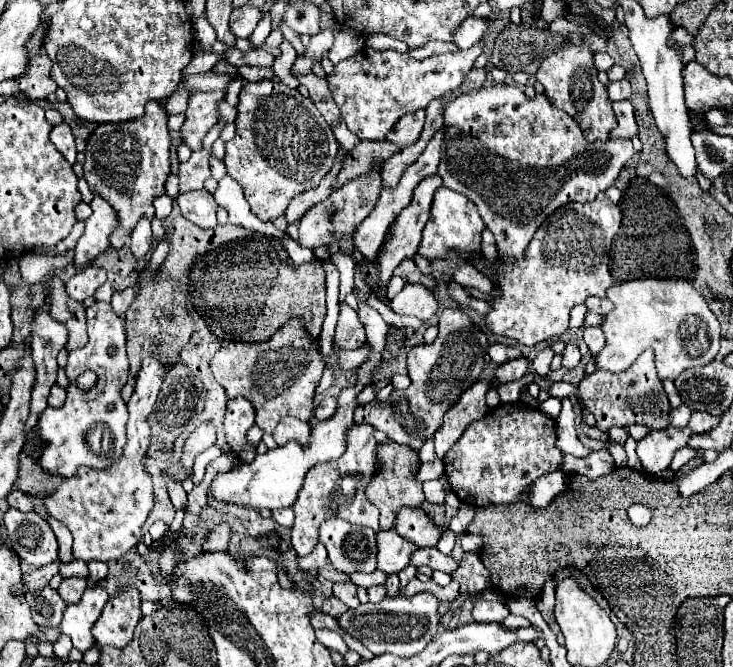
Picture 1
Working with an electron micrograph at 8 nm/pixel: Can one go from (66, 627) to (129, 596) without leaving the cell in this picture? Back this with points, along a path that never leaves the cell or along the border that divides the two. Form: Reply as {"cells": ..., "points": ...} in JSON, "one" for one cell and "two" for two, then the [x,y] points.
{"cells":"two","points":[[96,642],[92,629],[101,617],[103,608],[110,597]]}

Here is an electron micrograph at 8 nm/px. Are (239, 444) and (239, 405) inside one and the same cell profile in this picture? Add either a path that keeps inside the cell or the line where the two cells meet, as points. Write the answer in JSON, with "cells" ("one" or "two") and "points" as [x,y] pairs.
{"cells":"one","points":[[237,437]]}

